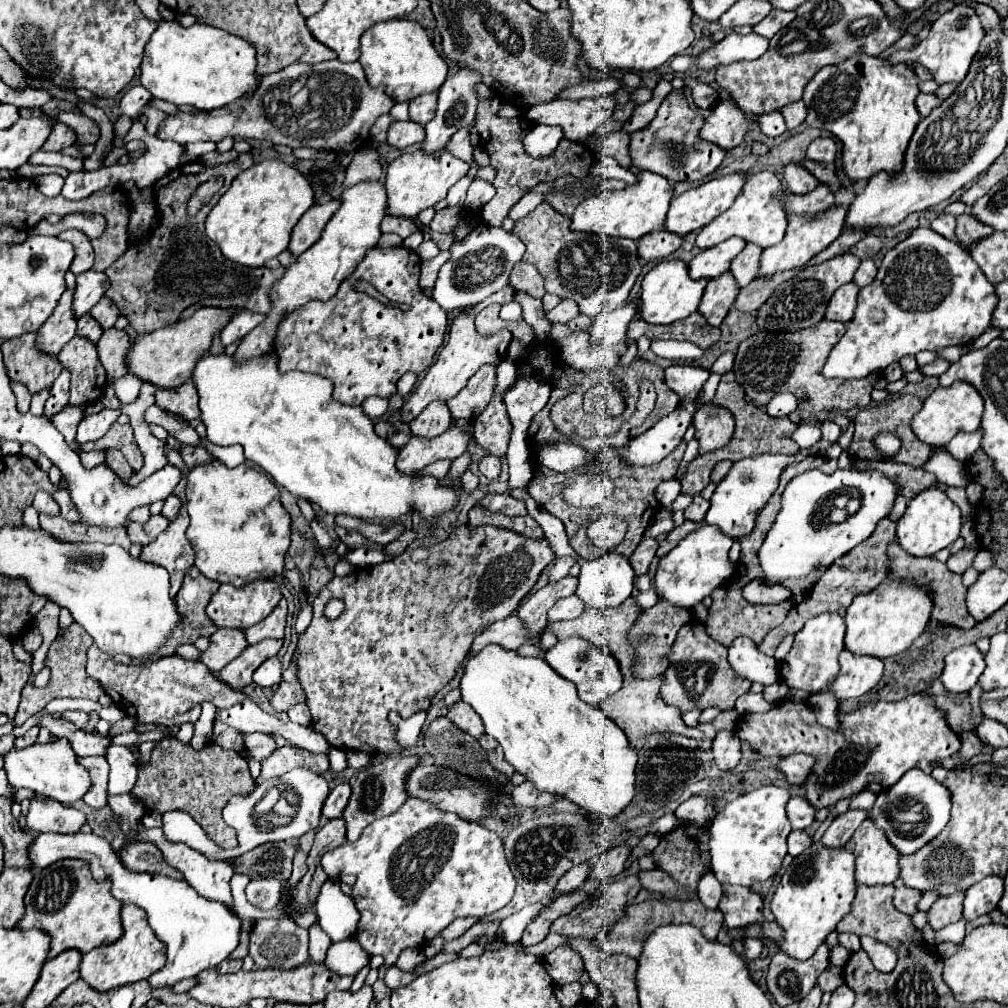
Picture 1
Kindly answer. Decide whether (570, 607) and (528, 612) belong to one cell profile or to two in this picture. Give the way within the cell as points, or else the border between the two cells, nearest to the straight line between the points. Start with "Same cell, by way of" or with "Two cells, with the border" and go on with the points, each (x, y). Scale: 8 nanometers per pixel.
Two cells, with the border (547, 624), (547, 611), (558, 600), (570, 597), (572, 596), (572, 594), (575, 594)

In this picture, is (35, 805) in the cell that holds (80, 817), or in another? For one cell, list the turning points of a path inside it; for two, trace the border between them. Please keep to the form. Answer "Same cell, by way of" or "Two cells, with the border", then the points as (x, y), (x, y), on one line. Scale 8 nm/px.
Same cell, by way of (58, 811)

